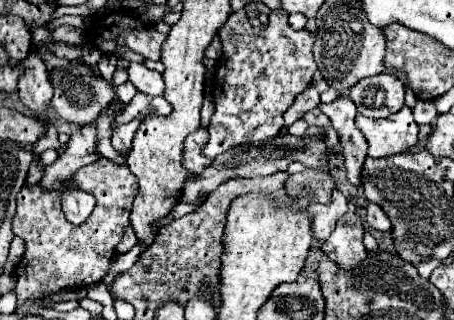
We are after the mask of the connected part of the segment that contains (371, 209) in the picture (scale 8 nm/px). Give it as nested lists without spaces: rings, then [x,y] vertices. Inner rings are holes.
[[[369,202],[367,204],[367,224],[371,226],[371,228],[375,228],[375,230],[381,230],[381,232],[389,232],[389,218],[385,216],[385,212],[377,206],[377,204],[373,204],[373,202]]]

